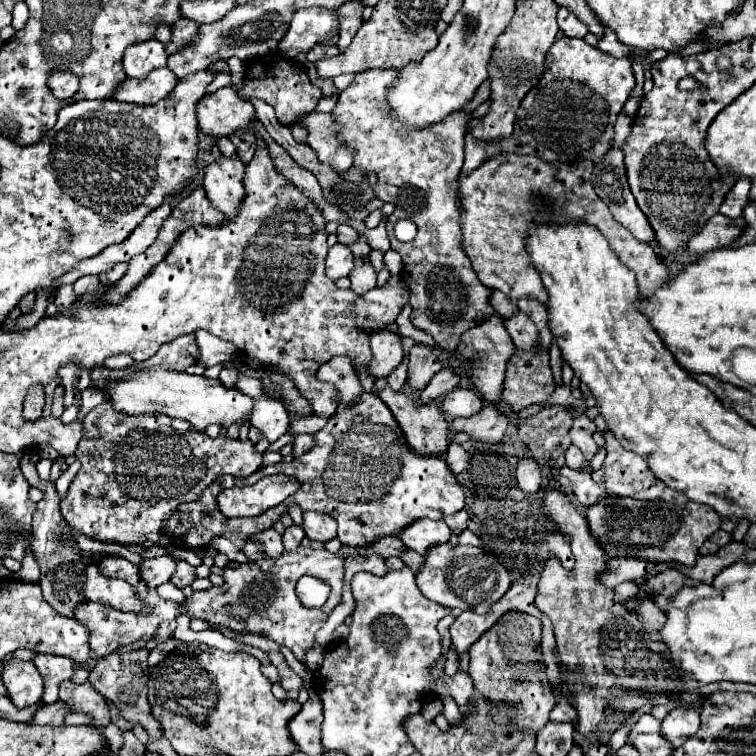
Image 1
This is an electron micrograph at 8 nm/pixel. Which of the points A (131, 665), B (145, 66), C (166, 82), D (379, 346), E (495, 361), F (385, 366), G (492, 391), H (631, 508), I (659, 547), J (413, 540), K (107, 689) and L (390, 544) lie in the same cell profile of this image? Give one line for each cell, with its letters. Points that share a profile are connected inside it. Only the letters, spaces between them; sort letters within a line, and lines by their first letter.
A K
B
C
D F
E G
H I
J
L

